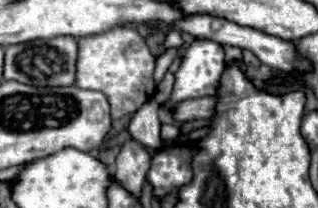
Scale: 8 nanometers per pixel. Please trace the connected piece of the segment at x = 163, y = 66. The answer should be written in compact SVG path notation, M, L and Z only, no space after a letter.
M167 48L159 58L157 58L157 66L155 66L155 80L161 82L161 78L165 76L169 64L177 58L177 50L175 48Z

